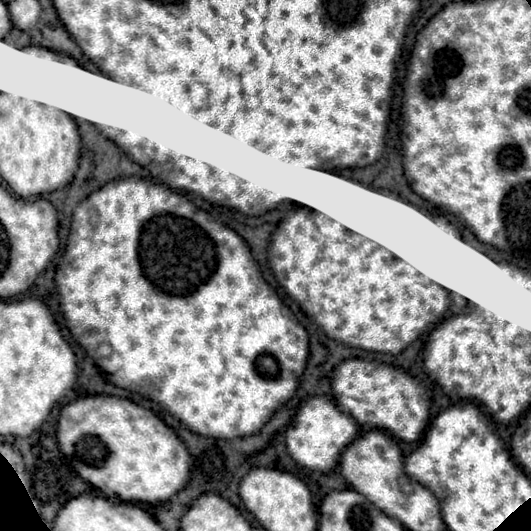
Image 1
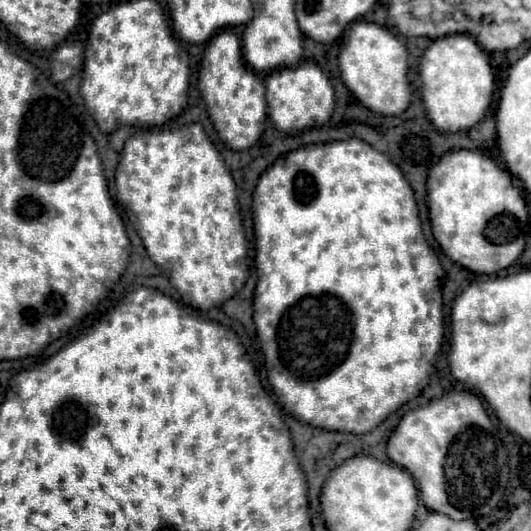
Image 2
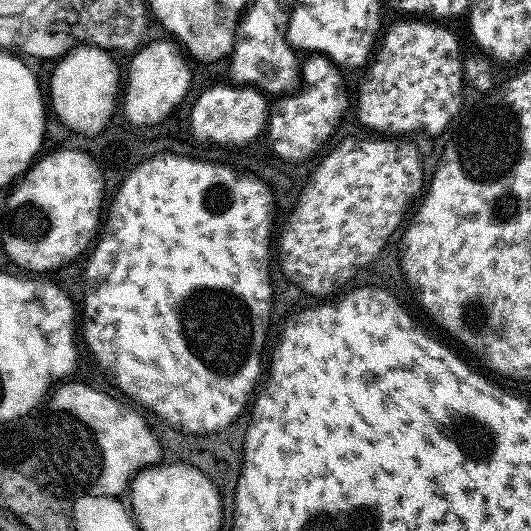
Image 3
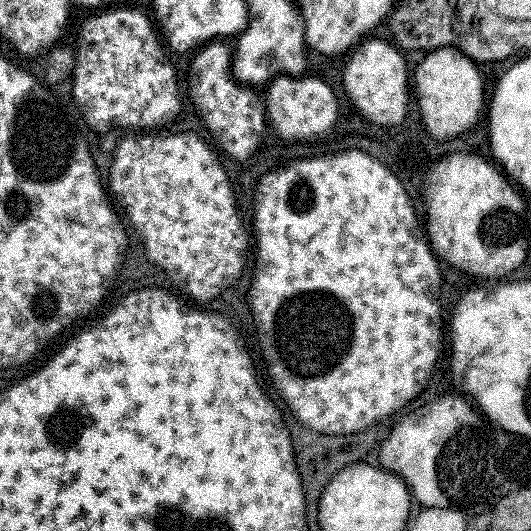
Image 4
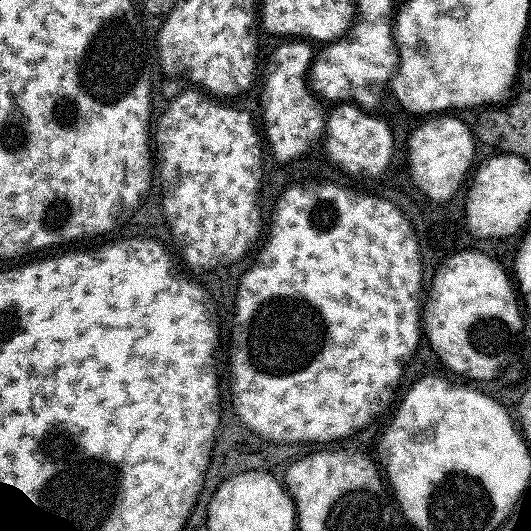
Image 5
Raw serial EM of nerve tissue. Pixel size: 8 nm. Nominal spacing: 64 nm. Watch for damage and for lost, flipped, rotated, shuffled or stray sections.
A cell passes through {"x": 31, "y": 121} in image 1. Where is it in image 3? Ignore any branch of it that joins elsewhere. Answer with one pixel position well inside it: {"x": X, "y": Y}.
{"x": 179, "y": 510}

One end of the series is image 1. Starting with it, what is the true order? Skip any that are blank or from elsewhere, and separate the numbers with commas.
1, 2, 3, 4, 5

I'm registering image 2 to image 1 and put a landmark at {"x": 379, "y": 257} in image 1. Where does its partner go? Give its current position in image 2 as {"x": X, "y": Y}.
{"x": 155, "y": 226}

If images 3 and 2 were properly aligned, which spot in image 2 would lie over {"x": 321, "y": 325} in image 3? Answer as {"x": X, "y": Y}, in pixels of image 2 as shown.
{"x": 196, "y": 339}

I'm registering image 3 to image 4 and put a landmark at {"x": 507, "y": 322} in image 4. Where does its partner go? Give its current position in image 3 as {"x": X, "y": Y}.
{"x": 18, "y": 316}

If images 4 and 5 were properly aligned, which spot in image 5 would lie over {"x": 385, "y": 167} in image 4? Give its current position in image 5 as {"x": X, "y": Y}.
{"x": 414, "y": 231}

